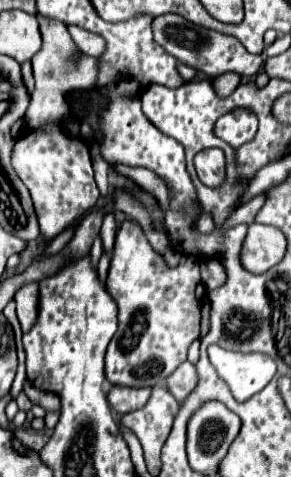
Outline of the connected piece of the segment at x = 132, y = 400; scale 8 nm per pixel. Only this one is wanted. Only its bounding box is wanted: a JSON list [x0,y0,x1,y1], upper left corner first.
[108,386,148,414]

